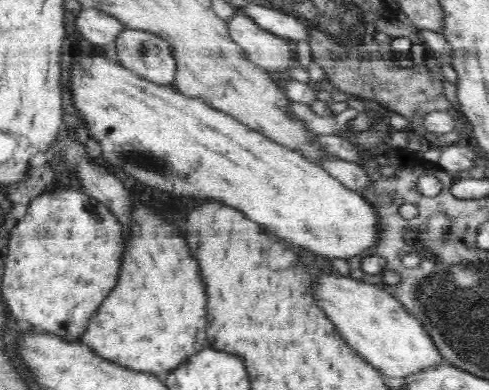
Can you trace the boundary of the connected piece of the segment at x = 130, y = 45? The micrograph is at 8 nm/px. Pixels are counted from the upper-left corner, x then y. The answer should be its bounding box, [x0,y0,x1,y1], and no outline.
[115,29,178,84]

